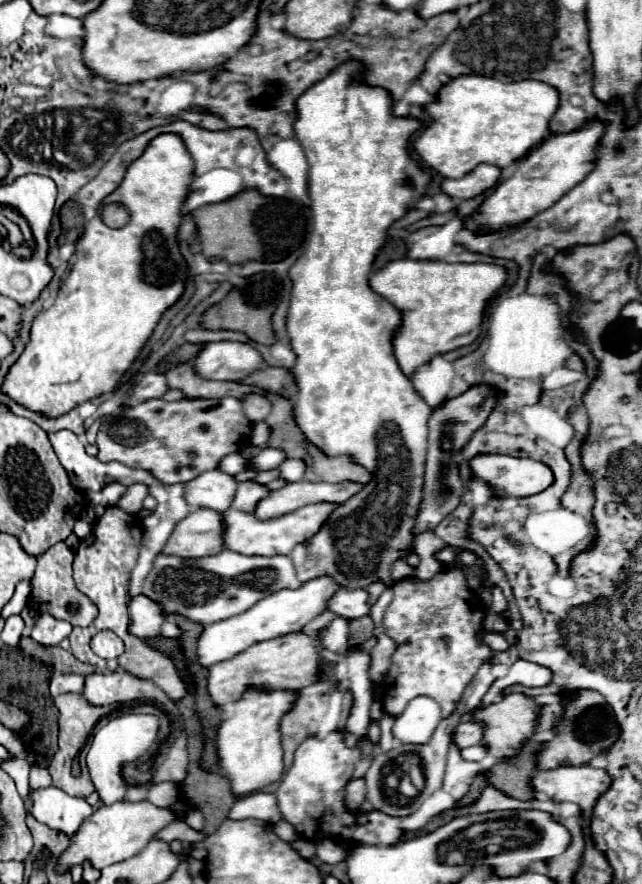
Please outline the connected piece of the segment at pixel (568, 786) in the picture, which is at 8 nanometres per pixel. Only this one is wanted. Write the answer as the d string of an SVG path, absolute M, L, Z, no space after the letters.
M588 764L560 766L554 770L536 770L532 788L552 800L576 802L582 808L584 820L590 822L598 798L610 788L612 778L606 770Z

